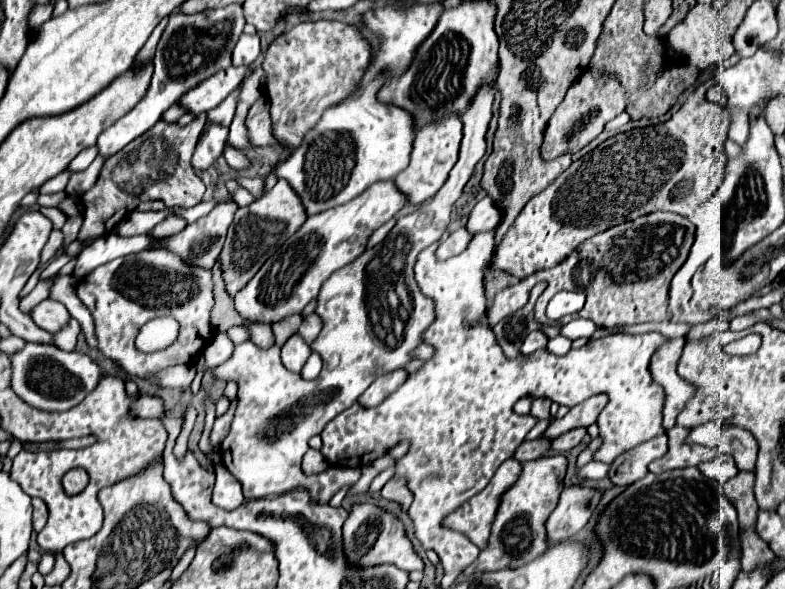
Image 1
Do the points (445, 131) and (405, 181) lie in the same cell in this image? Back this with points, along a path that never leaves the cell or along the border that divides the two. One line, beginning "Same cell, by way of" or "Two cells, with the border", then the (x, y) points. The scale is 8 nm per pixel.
Same cell, by way of (435, 138), (430, 161)

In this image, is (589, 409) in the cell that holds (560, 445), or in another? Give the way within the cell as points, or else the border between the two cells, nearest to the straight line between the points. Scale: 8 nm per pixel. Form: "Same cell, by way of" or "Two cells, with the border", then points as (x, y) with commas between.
Two cells, with the border (553, 439), (558, 438), (558, 436), (561, 436), (562, 434), (565, 434), (566, 432), (573, 430), (574, 428), (587, 427)

